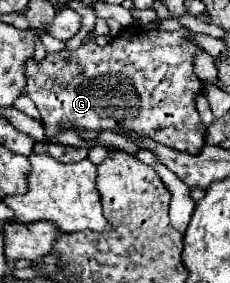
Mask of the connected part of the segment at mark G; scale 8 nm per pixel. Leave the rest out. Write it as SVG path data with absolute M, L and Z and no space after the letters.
M166 19L152 21L148 25L136 21L134 25L122 29L120 35L106 47L96 45L94 37L90 37L76 51L48 53L40 65L34 65L34 59L30 59L26 63L24 95L36 103L46 137L56 137L58 131L134 131L170 149L196 155L202 151L206 141L206 127L202 125L194 105L204 83L194 73L194 59L202 47L192 41L190 35L194 33L178 19Z

